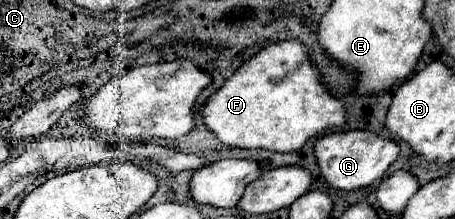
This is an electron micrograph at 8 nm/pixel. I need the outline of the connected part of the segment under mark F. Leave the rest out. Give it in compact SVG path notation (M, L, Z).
M276 42L262 48L254 58L246 60L220 90L216 90L202 106L200 116L204 126L230 148L262 148L270 152L298 152L312 136L324 134L328 128L342 126L346 120L344 106L334 100L320 84L318 72L308 60L308 52L300 42Z

